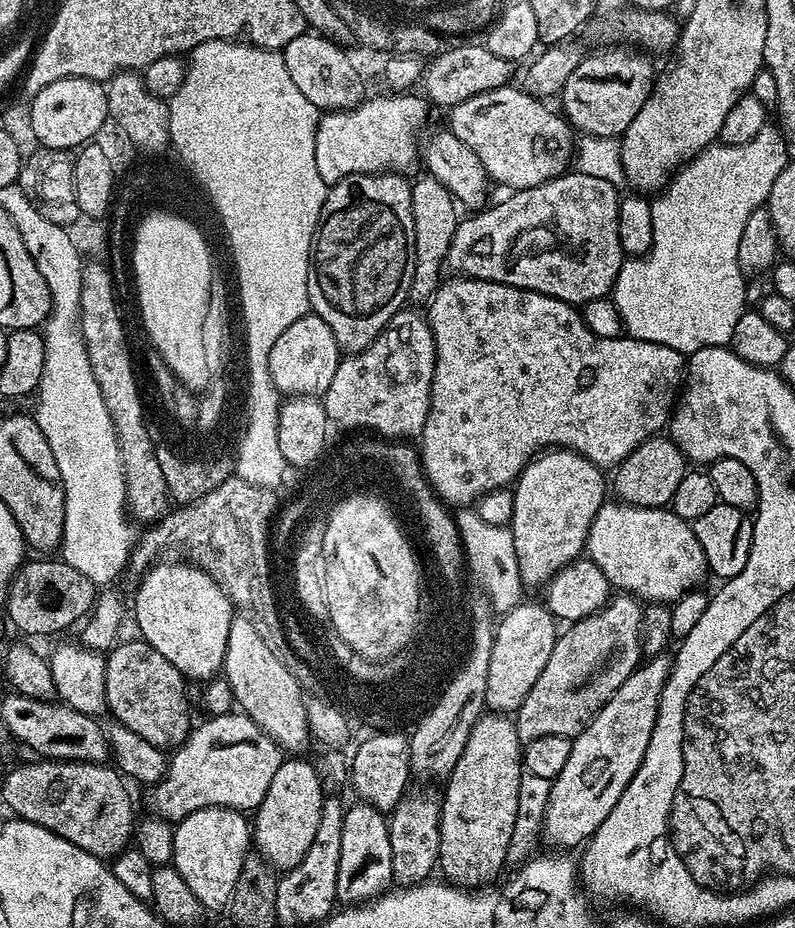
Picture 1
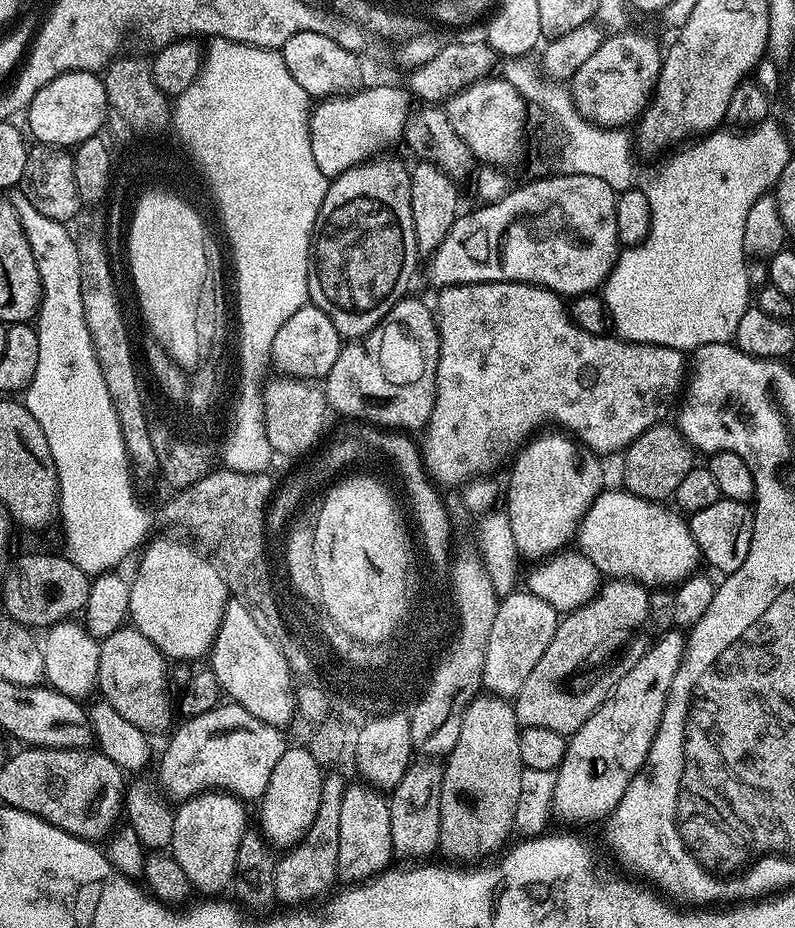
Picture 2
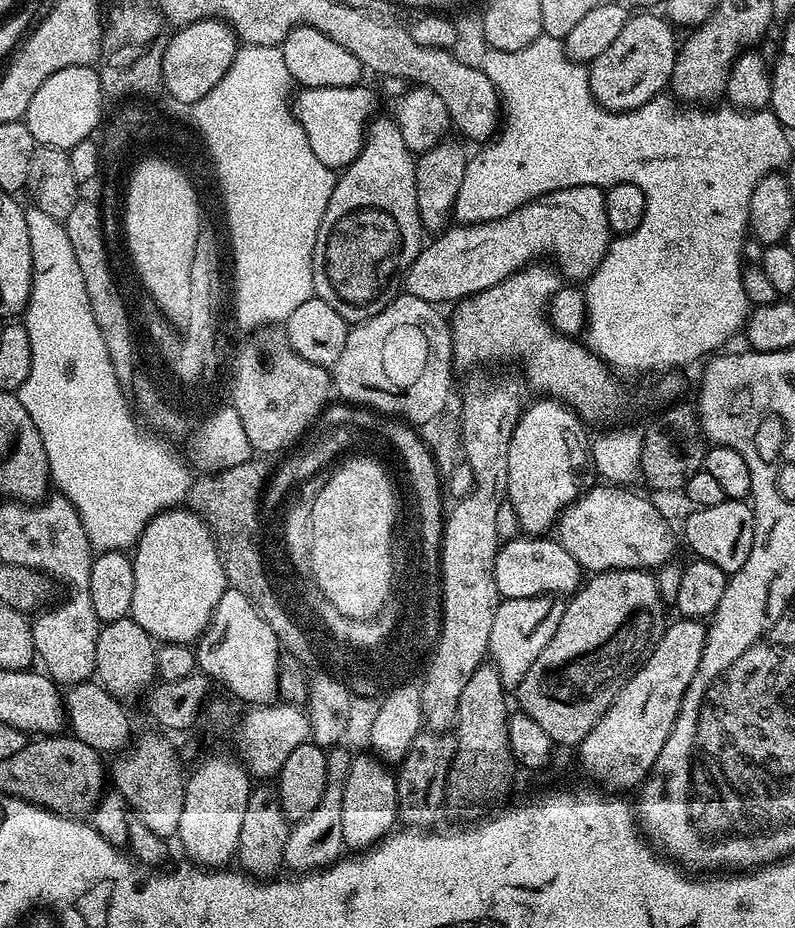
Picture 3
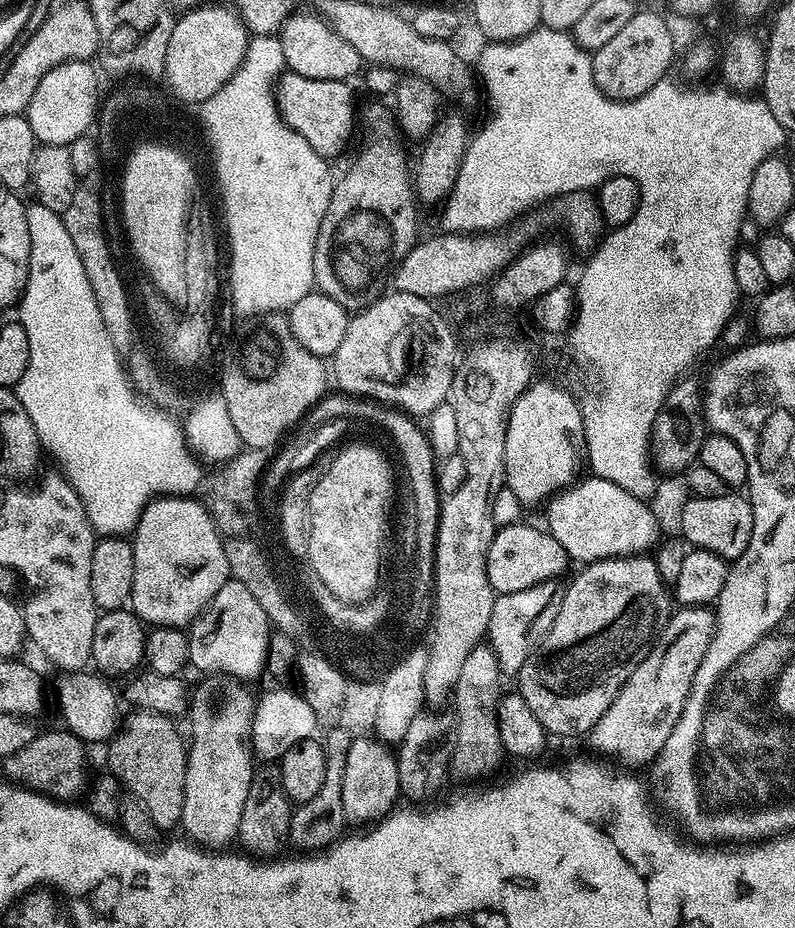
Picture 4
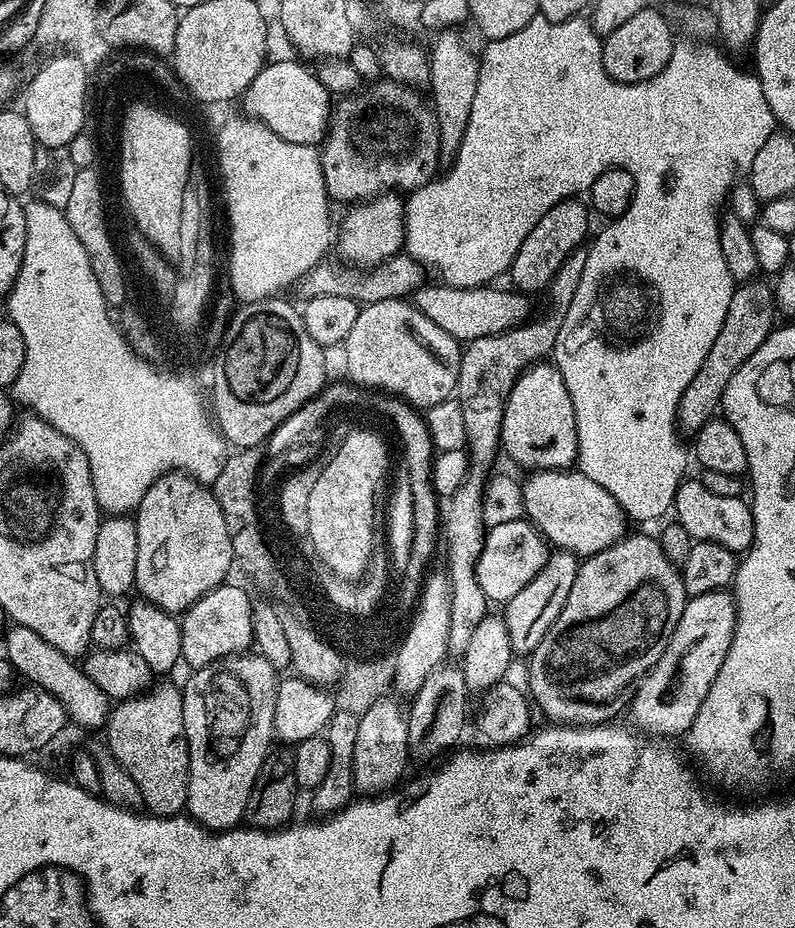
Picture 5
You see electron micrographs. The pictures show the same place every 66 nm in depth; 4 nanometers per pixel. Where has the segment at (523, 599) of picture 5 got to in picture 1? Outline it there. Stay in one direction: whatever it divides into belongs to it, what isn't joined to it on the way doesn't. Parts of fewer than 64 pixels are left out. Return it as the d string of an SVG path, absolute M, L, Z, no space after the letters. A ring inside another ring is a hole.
M522 602L514 610L503 613L496 625L494 646L490 650L490 674L486 678L485 705L493 713L512 714L522 706L530 686L538 682L538 674L550 658L558 635L558 621L543 603Z

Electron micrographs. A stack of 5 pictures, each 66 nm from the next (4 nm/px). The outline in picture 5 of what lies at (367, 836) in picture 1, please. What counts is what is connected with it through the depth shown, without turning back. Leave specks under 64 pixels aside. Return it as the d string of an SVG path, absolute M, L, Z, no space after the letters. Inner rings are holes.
M391 695L379 696L366 711L359 713L358 738L354 745L353 782L355 791L368 798L393 791L405 779L404 771L410 765L408 713L405 705L400 705L395 700L397 697Z

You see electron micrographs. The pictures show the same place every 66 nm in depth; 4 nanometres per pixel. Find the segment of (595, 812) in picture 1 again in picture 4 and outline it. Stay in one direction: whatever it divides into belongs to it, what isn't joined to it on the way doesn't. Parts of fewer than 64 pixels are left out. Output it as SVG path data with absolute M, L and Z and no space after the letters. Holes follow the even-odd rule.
M684 606L668 621L666 632L669 637L672 635L672 641L665 646L664 653L641 664L624 684L624 689L612 703L610 710L593 726L590 739L597 748L597 753L615 758L624 766L648 764L651 760L653 763L659 757L660 751L675 736L680 721L685 719L684 707L688 704L692 683L695 682L700 667L703 664L705 667L710 649L717 639L718 616L712 611L708 606Z

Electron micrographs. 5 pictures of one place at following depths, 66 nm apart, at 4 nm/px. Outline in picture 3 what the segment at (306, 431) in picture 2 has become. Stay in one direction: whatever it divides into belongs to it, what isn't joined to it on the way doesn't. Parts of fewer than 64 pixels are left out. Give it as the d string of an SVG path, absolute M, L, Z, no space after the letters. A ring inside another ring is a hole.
M262 332L260 336L257 336L256 340L252 344L248 344L245 348L243 355L240 356L239 364L236 364L236 408L238 409L238 418L242 422L242 430L246 430L246 438L250 442L252 448L260 454L268 454L264 452L280 452L291 449L296 439L303 434L307 428L311 429L315 425L316 417L321 412L325 411L326 405L329 403L328 392L333 391L332 378L329 369L323 364L315 364L314 362L306 362L306 358L302 358L297 352L290 346L288 341L287 332L281 335L279 332Z

